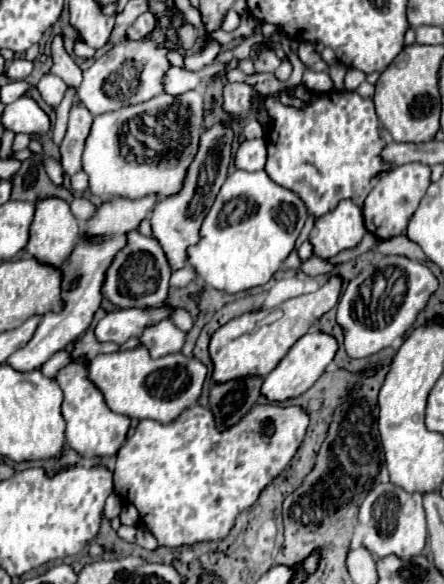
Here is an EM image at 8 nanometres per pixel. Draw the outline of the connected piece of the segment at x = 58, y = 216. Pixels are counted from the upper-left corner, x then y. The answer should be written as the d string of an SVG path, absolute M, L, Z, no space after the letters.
M56 196L38 198L34 206L36 206L36 212L34 212L34 220L32 220L32 226L30 226L30 238L28 238L26 250L34 258L38 258L40 262L60 266L68 258L68 254L72 252L74 240L80 234L80 224L74 218L68 202L64 202L62 198L56 198Z

